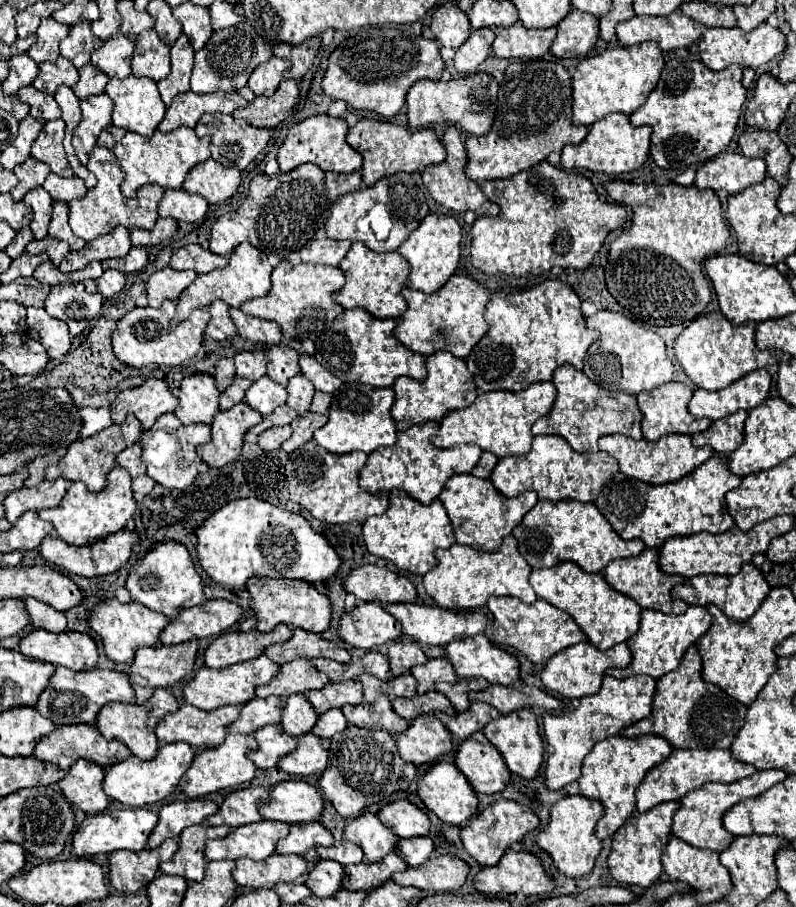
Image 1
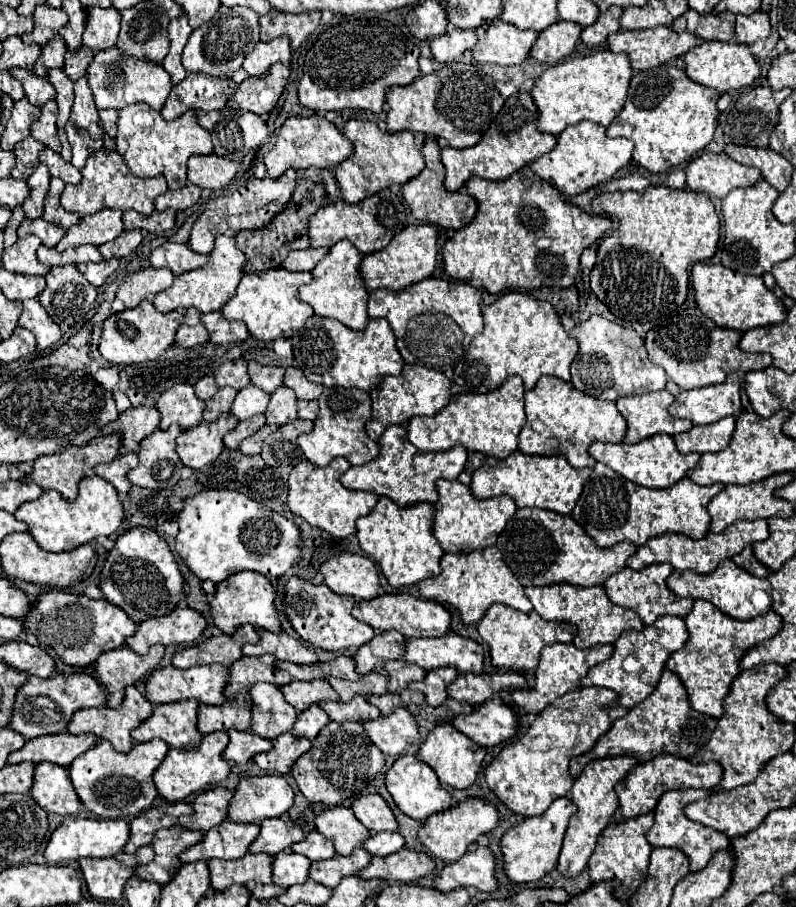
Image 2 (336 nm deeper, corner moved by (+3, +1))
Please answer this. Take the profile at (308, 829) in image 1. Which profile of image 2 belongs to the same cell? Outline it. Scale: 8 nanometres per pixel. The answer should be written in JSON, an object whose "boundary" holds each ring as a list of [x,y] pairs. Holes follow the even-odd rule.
{"boundary":[[[282,818],[264,820],[260,824],[258,838],[250,844],[250,852],[266,852],[270,856],[276,856],[284,850],[288,850],[292,844],[300,842],[304,838],[304,832],[298,824]]]}

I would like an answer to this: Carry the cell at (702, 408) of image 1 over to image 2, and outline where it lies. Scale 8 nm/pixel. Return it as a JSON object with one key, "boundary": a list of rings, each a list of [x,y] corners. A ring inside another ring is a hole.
{"boundary":[[[730,374],[722,384],[680,392],[668,408],[674,418],[688,418],[694,424],[714,424],[724,416],[740,414],[740,382]]]}

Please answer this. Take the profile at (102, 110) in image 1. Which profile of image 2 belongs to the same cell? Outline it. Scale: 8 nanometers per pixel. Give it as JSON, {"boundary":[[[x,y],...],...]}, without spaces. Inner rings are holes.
{"boundary":[[[86,76],[74,82],[74,92],[76,92],[76,98],[74,98],[72,114],[66,122],[66,136],[72,148],[70,162],[74,168],[80,170],[86,158],[104,146],[102,142],[104,130],[100,126],[98,110],[94,106],[94,98],[88,88]]]}

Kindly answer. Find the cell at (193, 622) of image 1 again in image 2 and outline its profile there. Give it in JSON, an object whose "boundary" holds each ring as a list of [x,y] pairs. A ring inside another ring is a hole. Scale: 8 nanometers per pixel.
{"boundary":[[[176,606],[170,614],[160,618],[148,618],[138,624],[138,630],[126,638],[126,646],[136,654],[146,654],[152,644],[184,644],[194,642],[206,628],[206,620],[200,612],[188,606]]]}

